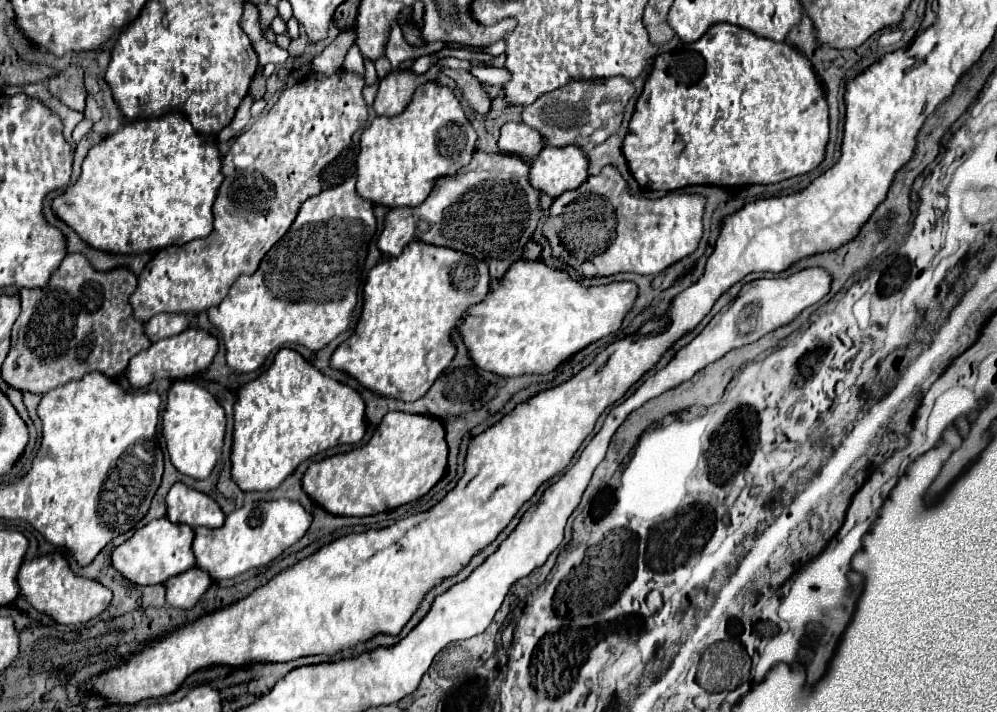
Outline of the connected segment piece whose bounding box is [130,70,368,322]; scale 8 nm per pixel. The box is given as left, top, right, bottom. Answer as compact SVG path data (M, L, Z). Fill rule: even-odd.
M336 70L330 78L310 72L302 82L286 88L280 100L270 108L270 112L260 116L234 140L222 160L226 178L214 202L212 234L182 246L162 248L152 256L152 260L138 276L138 288L130 296L130 304L138 320L146 322L160 312L178 312L188 316L200 314L218 304L240 274L256 272L264 254L286 234L286 230L294 222L300 204L304 204L310 196L320 194L322 168L350 144L350 138L358 128L366 126L368 114L366 102L362 98L362 82L364 78L358 78L356 74L344 70Z

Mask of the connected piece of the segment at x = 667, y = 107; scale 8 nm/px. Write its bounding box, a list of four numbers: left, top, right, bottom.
[622,24,828,192]

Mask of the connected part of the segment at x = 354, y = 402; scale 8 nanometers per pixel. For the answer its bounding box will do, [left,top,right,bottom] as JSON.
[232,348,366,492]

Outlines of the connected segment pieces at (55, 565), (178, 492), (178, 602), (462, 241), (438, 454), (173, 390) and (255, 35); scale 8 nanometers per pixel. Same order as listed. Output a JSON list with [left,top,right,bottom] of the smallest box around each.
[[18,552,112,624],[166,482,226,528],[166,568,212,608],[378,152,544,280],[302,412,448,516],[162,380,226,480],[242,4,262,42]]

